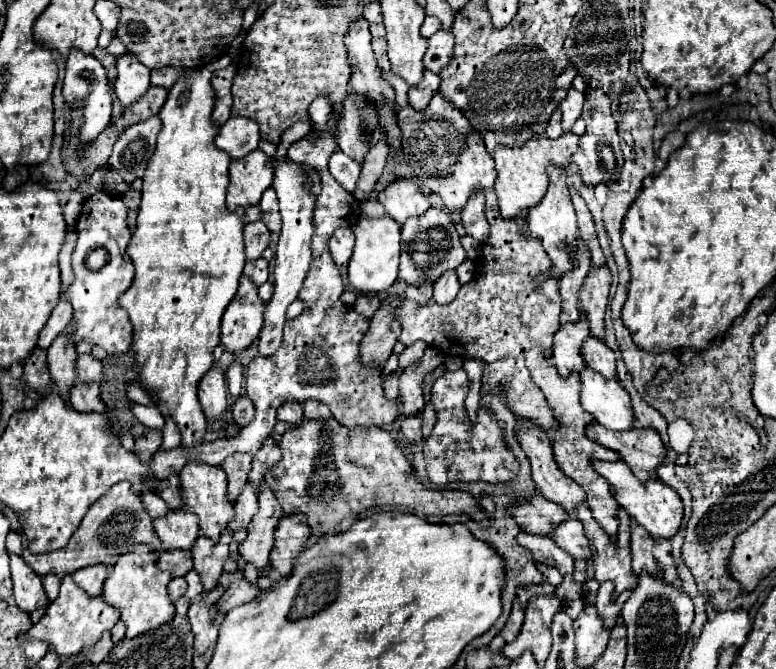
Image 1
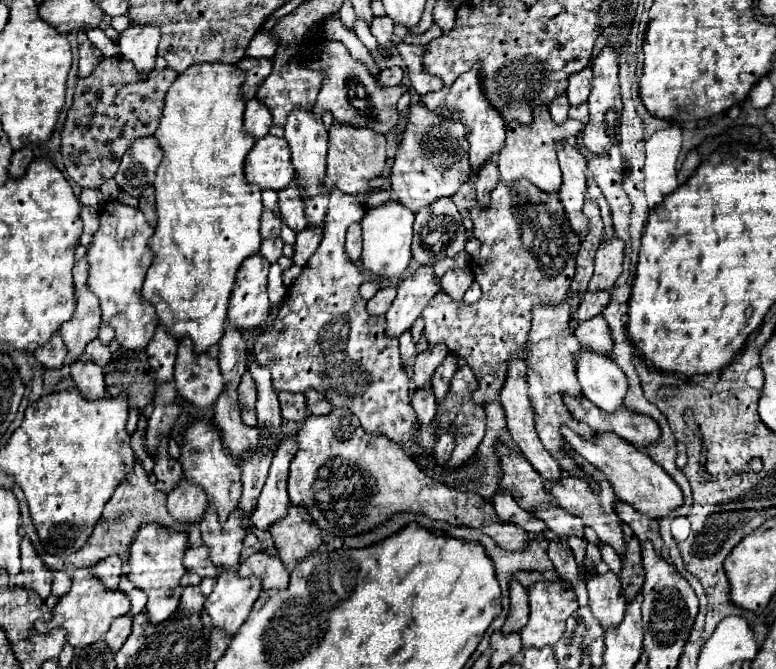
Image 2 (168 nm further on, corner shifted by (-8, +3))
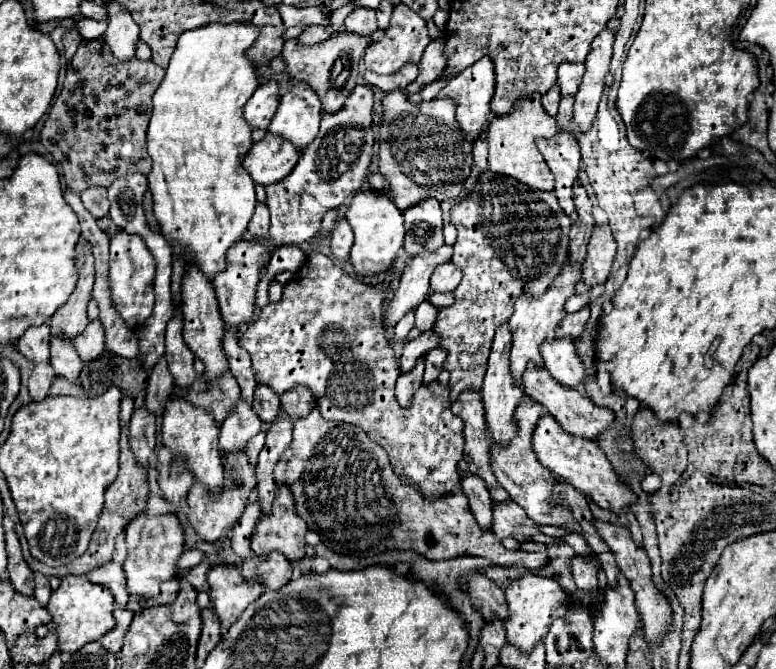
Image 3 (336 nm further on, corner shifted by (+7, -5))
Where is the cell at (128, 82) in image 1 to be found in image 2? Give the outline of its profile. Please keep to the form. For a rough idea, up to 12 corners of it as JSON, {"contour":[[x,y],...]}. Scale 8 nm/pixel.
{"contour":[[130,23],[120,53],[142,75],[154,69],[160,31]]}

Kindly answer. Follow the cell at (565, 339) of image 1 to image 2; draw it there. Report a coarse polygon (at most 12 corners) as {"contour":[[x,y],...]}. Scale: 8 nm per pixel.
{"contour":[[606,291],[584,293],[576,321],[592,319],[609,303],[611,295]]}

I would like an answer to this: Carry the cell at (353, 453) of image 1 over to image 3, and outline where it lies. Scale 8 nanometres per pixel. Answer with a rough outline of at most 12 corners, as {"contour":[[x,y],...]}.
{"contour":[[319,409],[275,467],[335,553],[413,549],[539,569],[479,529],[467,495],[425,497],[385,449]]}

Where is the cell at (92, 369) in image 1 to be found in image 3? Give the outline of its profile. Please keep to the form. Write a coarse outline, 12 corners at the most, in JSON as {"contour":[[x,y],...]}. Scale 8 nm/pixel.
{"contour":[[93,321],[75,339],[83,361],[97,359],[103,351],[103,327]]}

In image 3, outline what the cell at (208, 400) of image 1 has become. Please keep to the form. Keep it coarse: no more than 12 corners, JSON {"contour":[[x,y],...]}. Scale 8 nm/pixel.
{"contour":[[183,315],[167,323],[165,359],[175,385],[195,383],[195,355],[183,343]]}

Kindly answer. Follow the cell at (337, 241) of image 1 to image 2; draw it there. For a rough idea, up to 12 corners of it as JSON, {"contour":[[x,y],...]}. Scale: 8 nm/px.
{"contour":[[360,223],[348,229],[346,253],[352,261],[362,253]]}

